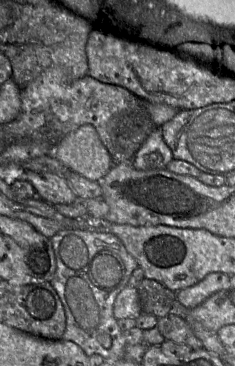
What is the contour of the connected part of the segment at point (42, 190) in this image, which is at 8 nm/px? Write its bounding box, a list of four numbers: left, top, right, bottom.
[22,170,78,204]

